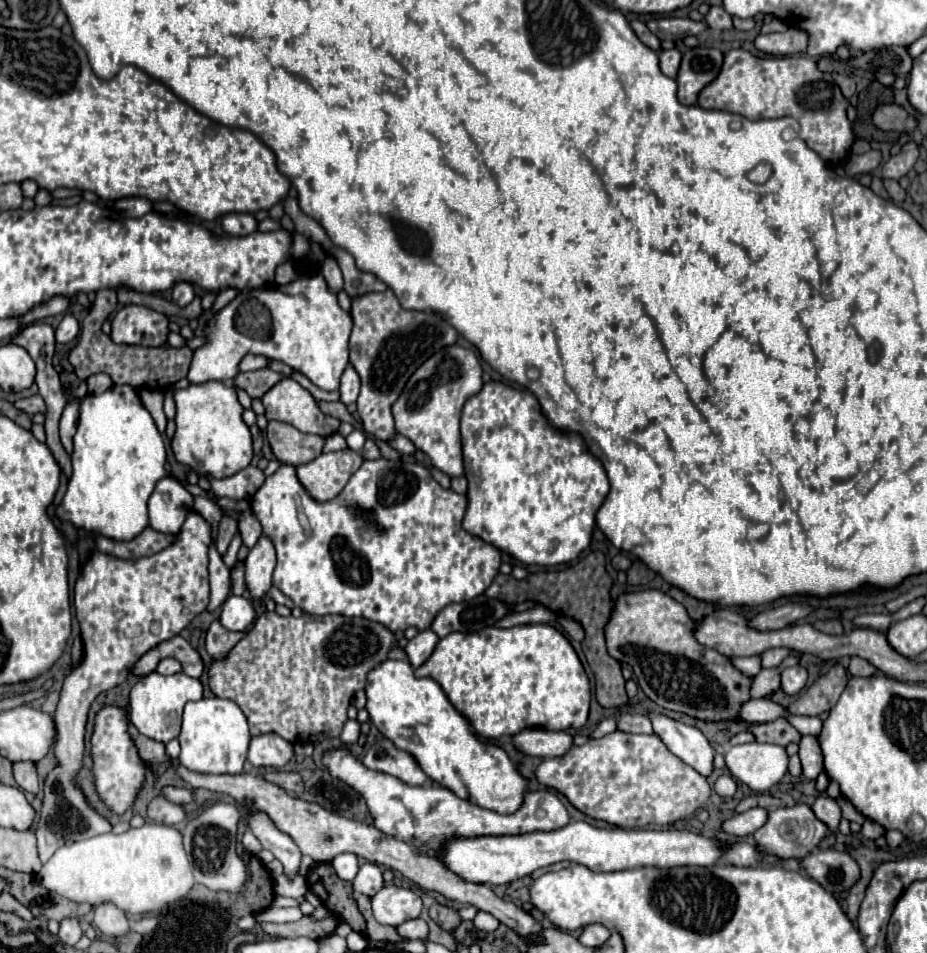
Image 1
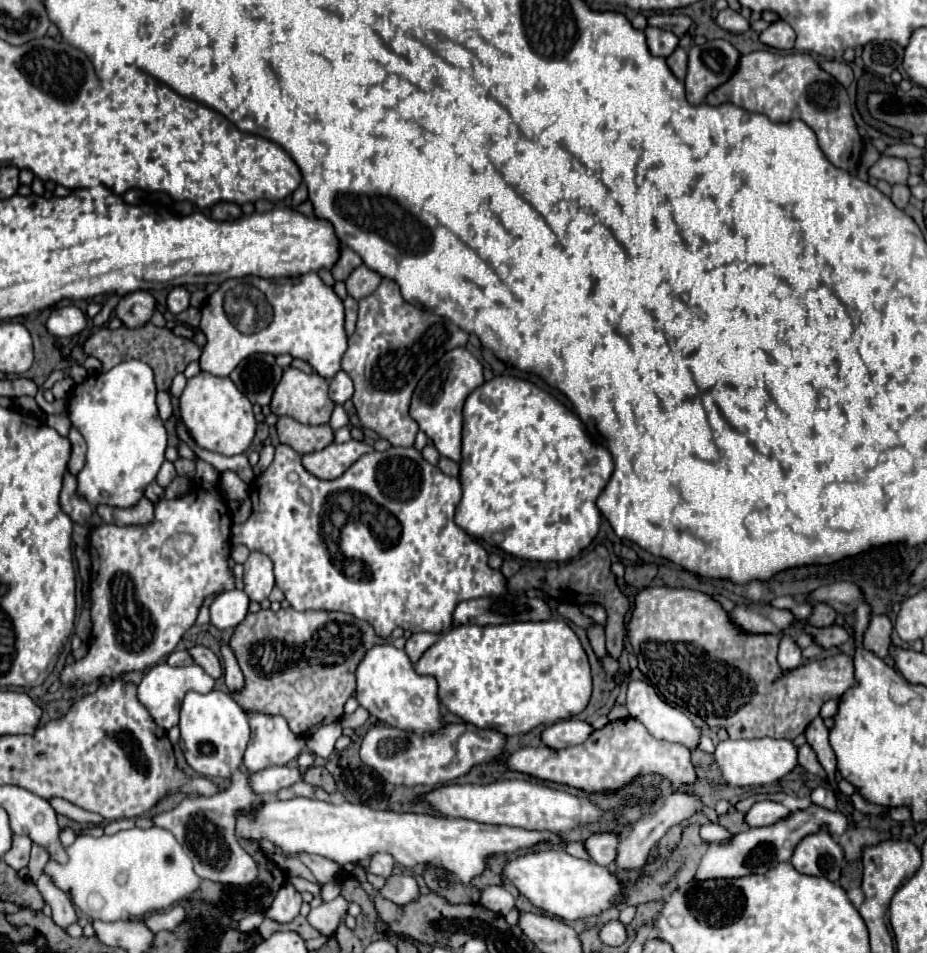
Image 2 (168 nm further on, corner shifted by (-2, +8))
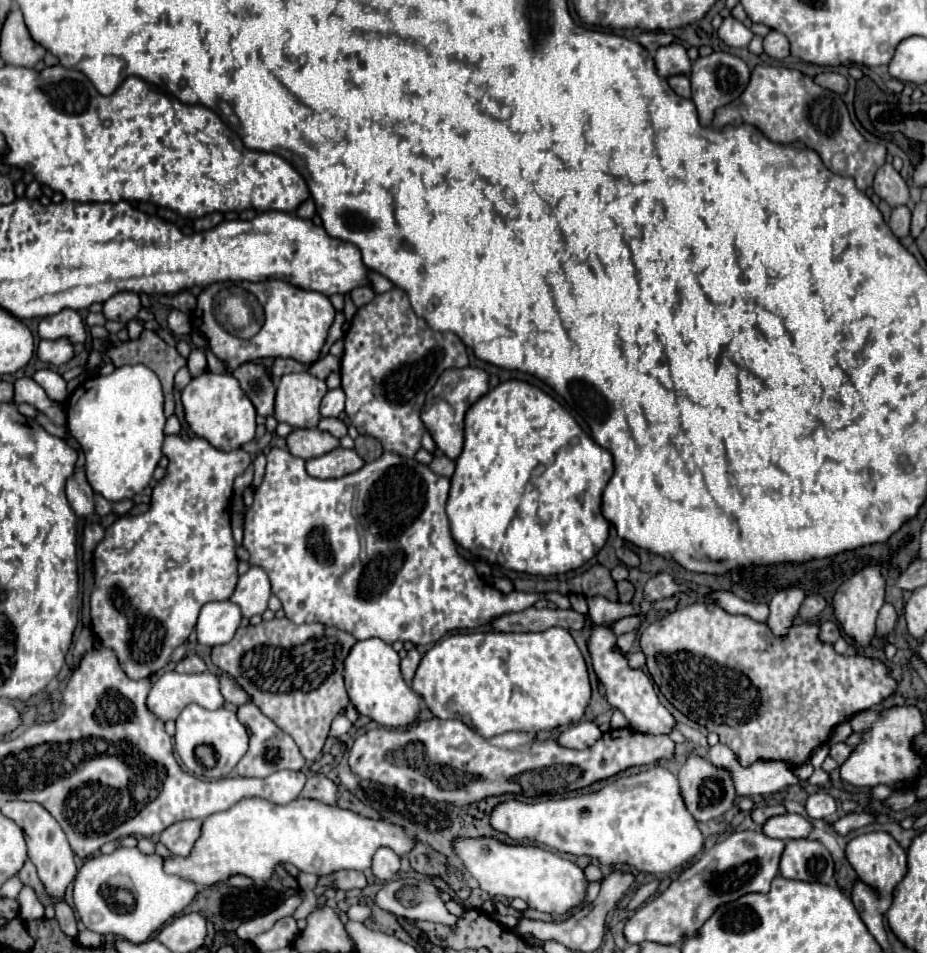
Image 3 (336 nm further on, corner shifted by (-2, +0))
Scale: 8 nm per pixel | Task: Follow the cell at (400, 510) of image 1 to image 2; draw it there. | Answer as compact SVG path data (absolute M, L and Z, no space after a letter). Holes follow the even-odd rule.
M278 444L274 462L268 466L264 474L260 474L252 486L250 486L250 500L252 500L252 514L244 524L232 526L232 544L244 544L250 550L264 552L274 562L274 574L276 574L276 586L286 594L286 600L294 610L340 610L352 616L358 616L360 620L366 620L374 624L376 632L380 636L390 636L394 628L404 628L410 632L444 632L452 626L452 612L454 606L462 600L478 598L478 596L498 596L498 592L506 592L506 578L500 570L492 570L488 566L488 552L484 546L468 536L462 528L454 522L456 506L462 498L462 488L458 478L446 476L438 466L432 466L422 458L422 454L416 448L394 448L390 446L384 452L370 452L364 454L360 460L356 460L340 478L336 480L320 480L312 476L300 462L300 454L294 452L290 446Z

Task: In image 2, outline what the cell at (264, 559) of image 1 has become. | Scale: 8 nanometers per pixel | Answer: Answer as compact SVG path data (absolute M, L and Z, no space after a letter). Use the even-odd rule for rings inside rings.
M250 552L244 562L244 592L250 600L262 602L274 588L274 566L272 560L262 552Z

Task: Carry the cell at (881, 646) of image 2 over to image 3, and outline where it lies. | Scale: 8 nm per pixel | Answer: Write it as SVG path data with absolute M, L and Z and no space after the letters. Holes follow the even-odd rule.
M884 602L884 606L880 608L878 612L878 620L876 620L876 630L882 638L888 638L896 626L896 620L898 620L898 614L896 614L896 608L894 604L888 604Z

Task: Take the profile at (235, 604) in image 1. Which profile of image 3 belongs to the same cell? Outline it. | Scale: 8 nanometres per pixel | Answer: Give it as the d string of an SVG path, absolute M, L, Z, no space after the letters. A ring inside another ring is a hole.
M230 600L204 604L200 608L200 616L196 624L198 644L214 648L230 642L236 628L240 626L240 620L242 620L240 608Z

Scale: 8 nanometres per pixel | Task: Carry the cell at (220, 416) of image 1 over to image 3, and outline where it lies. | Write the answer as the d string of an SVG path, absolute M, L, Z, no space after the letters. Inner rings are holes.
M204 370L182 390L182 404L190 430L200 438L210 440L216 448L240 448L256 434L256 408L232 374L214 374Z

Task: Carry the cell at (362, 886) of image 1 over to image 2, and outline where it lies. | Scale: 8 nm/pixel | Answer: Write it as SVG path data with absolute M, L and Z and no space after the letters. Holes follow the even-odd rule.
M374 854L370 858L368 872L370 874L376 874L376 876L390 878L392 876L392 868L394 868L394 858L390 854Z

